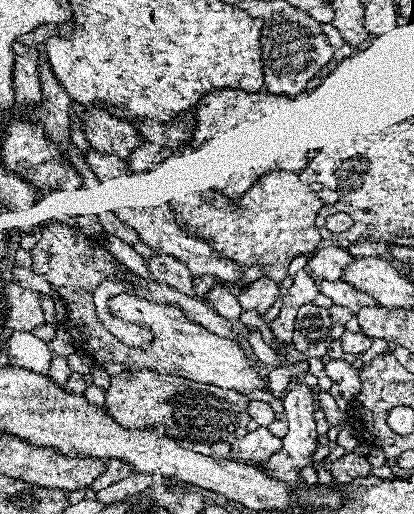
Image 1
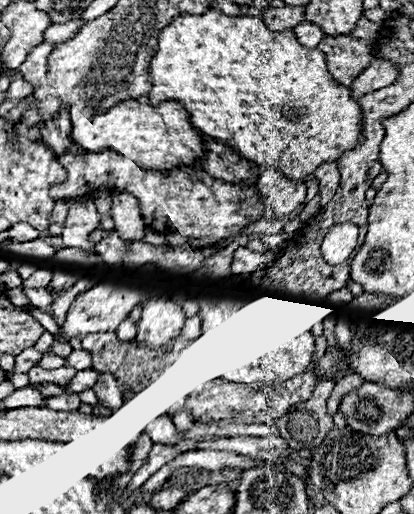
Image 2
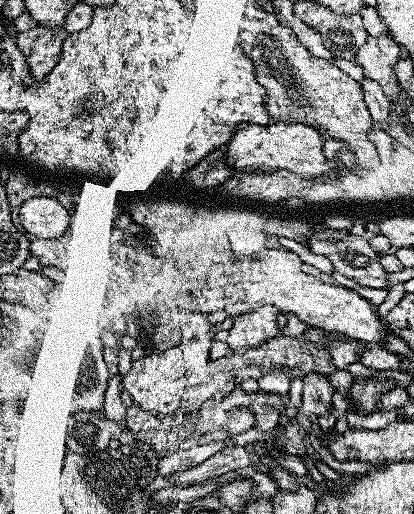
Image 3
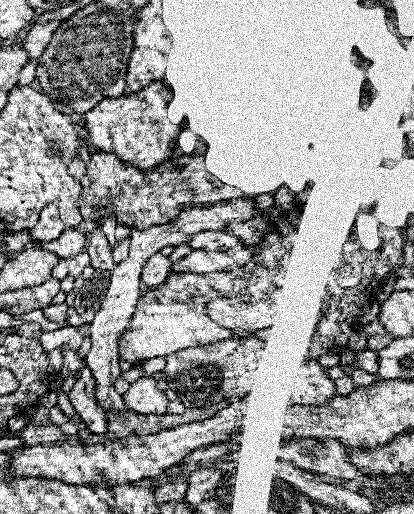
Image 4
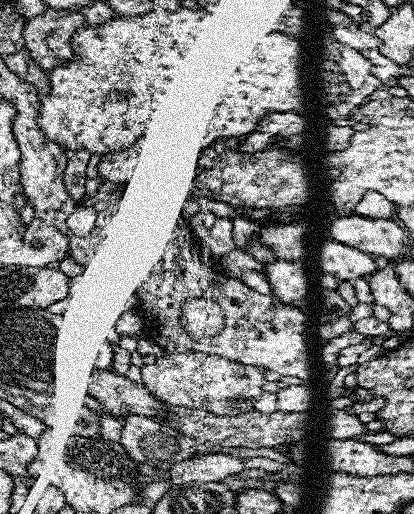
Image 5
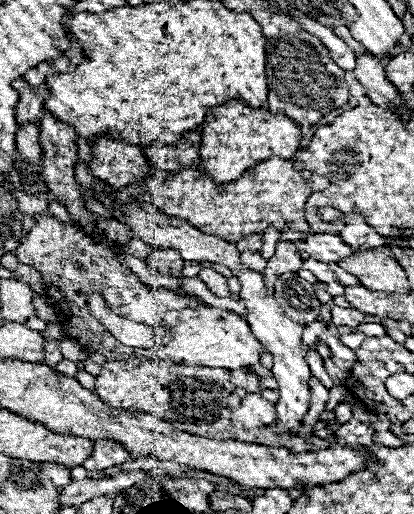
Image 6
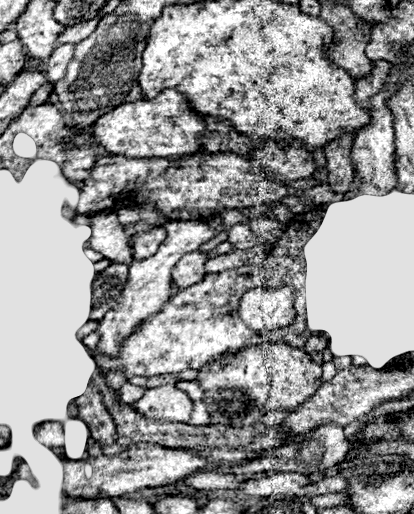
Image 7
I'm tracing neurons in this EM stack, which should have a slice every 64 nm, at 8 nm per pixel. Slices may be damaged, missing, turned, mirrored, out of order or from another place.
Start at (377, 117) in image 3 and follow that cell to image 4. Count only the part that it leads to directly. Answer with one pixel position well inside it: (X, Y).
(40, 35)

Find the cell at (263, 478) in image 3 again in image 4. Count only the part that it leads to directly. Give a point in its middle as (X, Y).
(202, 487)

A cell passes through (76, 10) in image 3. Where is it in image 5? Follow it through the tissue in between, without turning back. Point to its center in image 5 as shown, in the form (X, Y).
(101, 13)

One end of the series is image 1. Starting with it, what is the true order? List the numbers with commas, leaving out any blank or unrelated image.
1, 6, 4, 7, 5, 2, 3

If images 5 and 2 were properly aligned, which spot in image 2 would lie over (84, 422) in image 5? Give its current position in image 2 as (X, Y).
(366, 411)

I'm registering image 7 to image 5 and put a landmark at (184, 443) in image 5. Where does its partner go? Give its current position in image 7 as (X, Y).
(287, 451)

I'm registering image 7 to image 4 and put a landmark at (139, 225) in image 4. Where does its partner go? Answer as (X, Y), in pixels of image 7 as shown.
(177, 218)

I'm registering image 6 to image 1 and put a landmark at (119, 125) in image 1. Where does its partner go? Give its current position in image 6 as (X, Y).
(122, 149)

